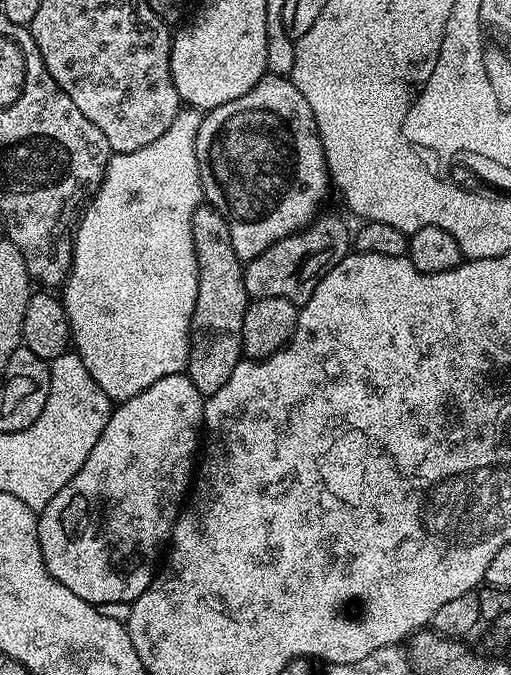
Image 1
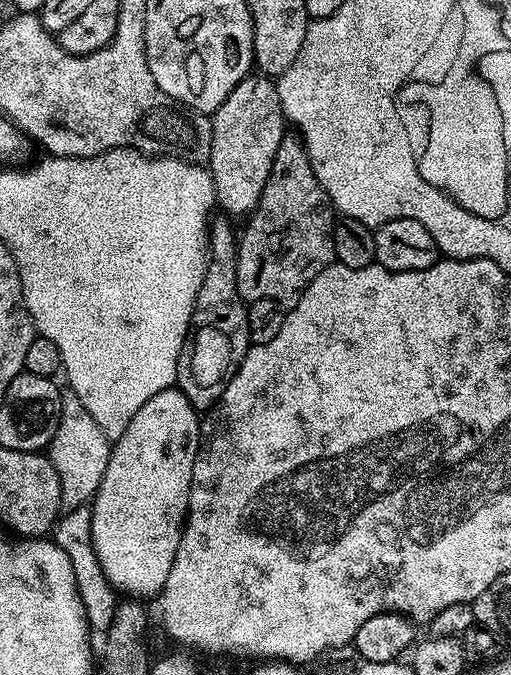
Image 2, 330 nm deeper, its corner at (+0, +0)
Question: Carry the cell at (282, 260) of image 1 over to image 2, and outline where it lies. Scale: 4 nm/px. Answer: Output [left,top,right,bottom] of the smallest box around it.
[236,134,336,302]

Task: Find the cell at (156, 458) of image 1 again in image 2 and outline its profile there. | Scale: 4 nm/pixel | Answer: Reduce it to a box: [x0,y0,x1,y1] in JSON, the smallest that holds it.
[90,386,201,597]

